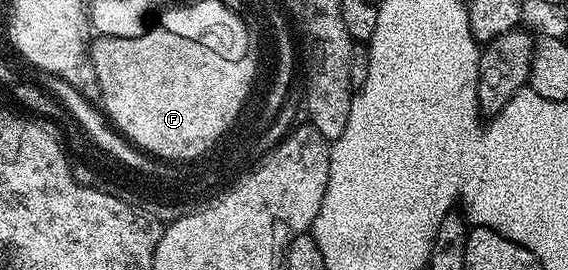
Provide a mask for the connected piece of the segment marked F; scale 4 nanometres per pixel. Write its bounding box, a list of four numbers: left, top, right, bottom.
[90,27,252,158]

